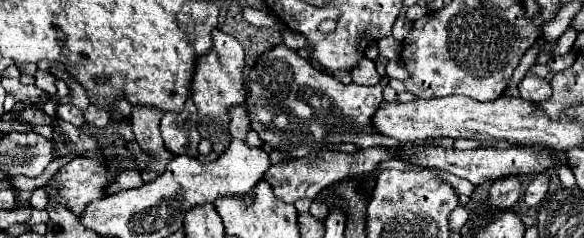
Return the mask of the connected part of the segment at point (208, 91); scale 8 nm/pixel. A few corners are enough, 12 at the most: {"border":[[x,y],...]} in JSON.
{"border":[[213,28],[195,62],[197,130],[223,154],[247,94],[241,44]]}

